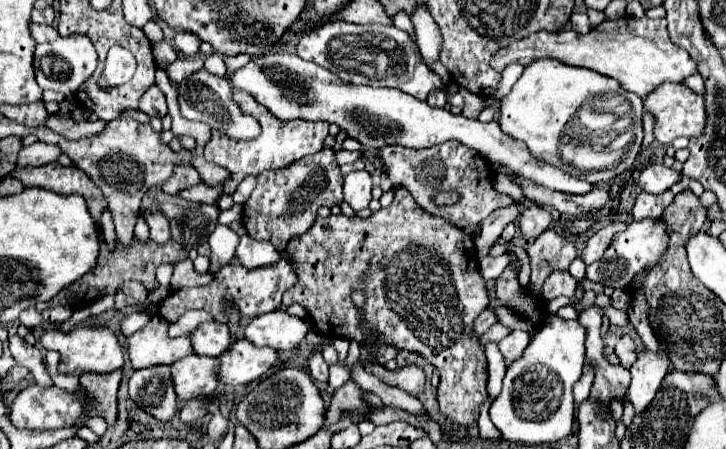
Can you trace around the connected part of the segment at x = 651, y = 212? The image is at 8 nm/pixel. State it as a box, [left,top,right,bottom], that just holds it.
[632,190,674,220]

